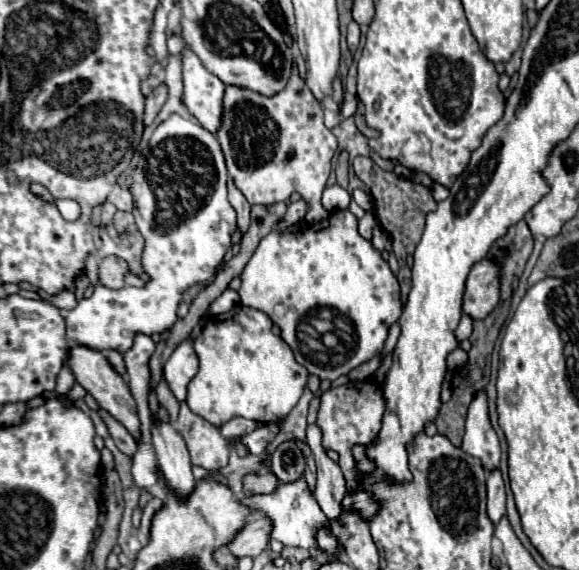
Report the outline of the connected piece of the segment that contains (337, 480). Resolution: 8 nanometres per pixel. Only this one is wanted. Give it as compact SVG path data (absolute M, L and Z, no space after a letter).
M310 424L306 430L306 442L314 454L316 468L318 468L318 482L316 482L316 492L314 498L320 504L322 512L326 518L338 518L342 512L342 494L346 492L346 482L342 476L342 470L336 462L332 462L324 448L322 448L322 432L318 430L316 424Z

